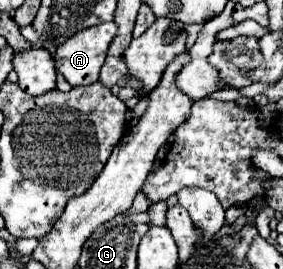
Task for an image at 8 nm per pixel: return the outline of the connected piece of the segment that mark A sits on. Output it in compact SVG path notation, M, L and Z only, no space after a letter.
M102 23L92 29L84 29L74 37L58 45L56 69L66 77L72 87L90 85L98 81L106 51L116 37L118 27L114 23Z

